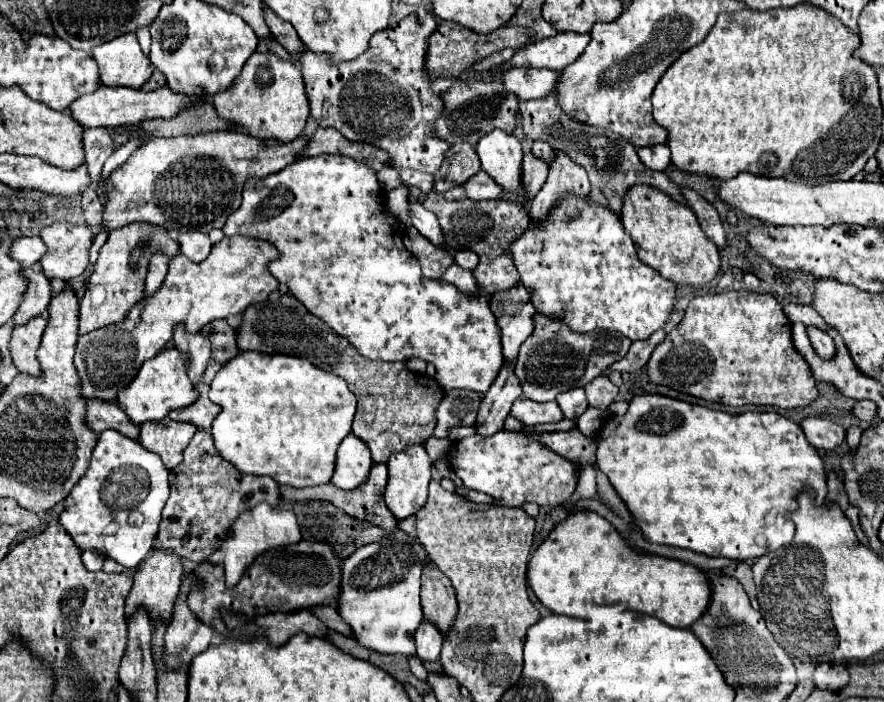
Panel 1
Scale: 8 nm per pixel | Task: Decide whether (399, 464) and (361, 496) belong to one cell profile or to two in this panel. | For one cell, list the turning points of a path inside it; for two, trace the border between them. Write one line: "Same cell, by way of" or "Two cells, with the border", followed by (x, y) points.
Two cells, with the border (386, 463), (388, 480), (387, 487), (384, 489), (384, 501), (391, 514), (398, 521)

